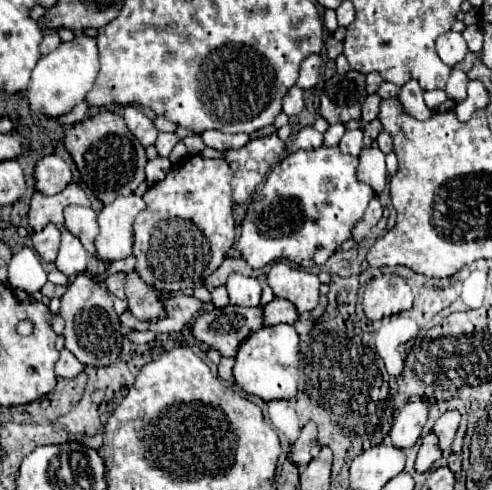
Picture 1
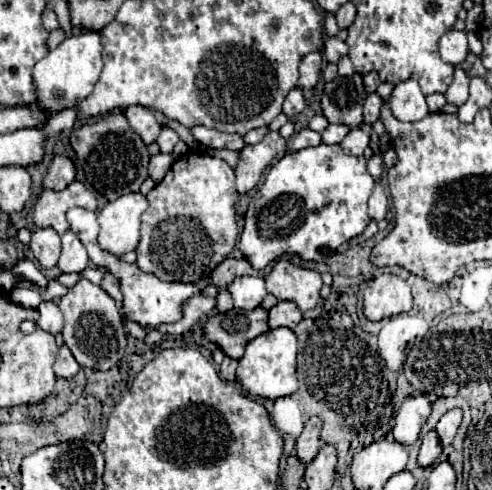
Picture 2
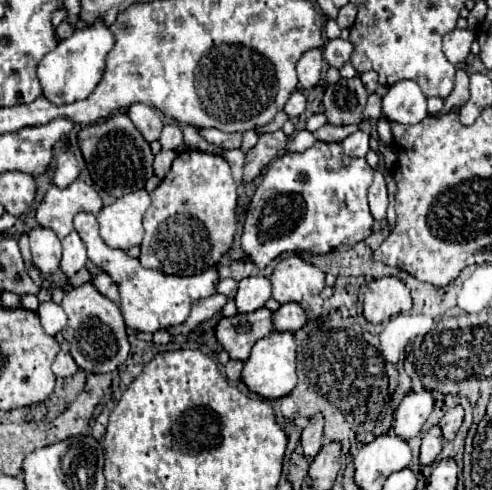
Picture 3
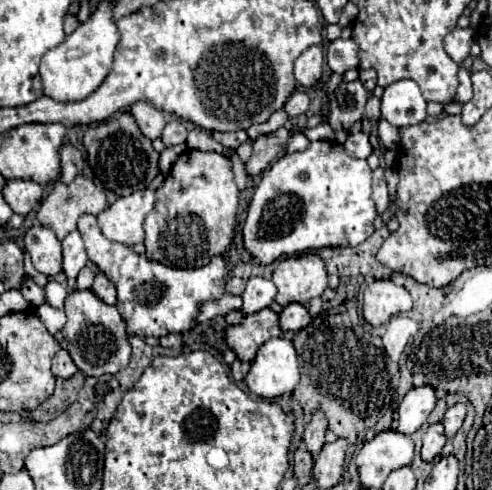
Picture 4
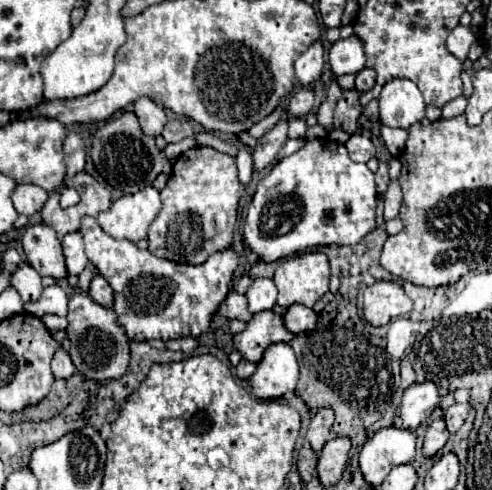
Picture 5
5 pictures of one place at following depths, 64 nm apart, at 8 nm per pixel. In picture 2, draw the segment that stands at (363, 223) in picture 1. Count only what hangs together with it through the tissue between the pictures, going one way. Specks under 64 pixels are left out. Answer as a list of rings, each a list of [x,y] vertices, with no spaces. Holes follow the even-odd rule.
[[[378,182],[374,194],[372,194],[370,200],[368,200],[368,216],[370,216],[374,222],[380,222],[380,220],[386,216],[386,210],[388,210],[388,198],[386,198],[386,194],[384,194],[382,182]]]

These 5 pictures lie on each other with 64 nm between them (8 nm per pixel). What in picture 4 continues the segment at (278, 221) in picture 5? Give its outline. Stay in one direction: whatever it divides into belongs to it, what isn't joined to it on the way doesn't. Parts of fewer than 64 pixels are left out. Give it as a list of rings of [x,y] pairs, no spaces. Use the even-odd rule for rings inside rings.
[[[336,140],[312,142],[304,152],[286,154],[264,170],[242,228],[244,248],[266,266],[284,254],[358,246],[374,232],[376,208],[370,194],[372,170],[366,160],[350,158]]]

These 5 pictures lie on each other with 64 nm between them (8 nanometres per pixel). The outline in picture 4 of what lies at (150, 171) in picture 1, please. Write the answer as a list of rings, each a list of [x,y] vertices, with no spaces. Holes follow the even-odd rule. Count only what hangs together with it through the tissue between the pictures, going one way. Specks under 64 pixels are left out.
[[[180,144],[180,146],[172,146],[172,148],[166,148],[162,154],[160,154],[160,172],[162,174],[168,174],[174,160],[186,150],[186,144]]]

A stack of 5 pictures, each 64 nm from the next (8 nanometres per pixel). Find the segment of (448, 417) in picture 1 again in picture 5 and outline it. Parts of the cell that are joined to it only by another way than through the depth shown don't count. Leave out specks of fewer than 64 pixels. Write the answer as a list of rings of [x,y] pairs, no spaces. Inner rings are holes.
[[[464,402],[464,404],[454,404],[446,410],[444,414],[444,420],[446,420],[446,428],[450,434],[458,432],[458,428],[464,424],[466,416],[468,416],[468,410],[470,410],[470,404]]]

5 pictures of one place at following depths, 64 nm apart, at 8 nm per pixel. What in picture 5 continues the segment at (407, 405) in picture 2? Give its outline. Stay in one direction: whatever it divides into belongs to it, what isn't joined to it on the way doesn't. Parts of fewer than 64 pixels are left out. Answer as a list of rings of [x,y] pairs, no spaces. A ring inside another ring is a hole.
[[[432,382],[412,384],[410,388],[406,388],[398,410],[398,416],[402,418],[402,428],[416,430],[420,424],[426,422],[426,418],[432,414],[438,402],[440,402],[438,388]]]

